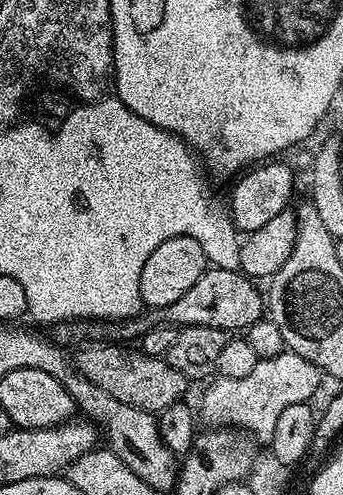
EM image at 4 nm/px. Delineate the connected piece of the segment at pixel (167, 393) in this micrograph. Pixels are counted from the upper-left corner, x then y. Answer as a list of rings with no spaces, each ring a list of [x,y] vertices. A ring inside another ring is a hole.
[[[89,345],[86,351],[75,355],[77,372],[87,381],[95,381],[103,393],[111,393],[115,401],[123,405],[131,405],[135,409],[143,409],[159,413],[170,407],[172,403],[182,402],[187,386],[185,376],[180,375],[164,358],[156,355],[144,355],[139,349],[129,352],[125,345]]]

